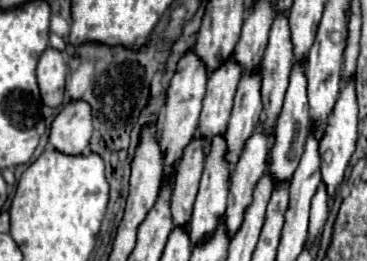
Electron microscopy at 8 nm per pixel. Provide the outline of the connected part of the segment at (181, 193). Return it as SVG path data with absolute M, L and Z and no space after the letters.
M194 138L184 150L184 160L178 164L178 174L172 188L172 222L176 228L188 228L192 206L198 194L198 184L204 168L204 140Z

